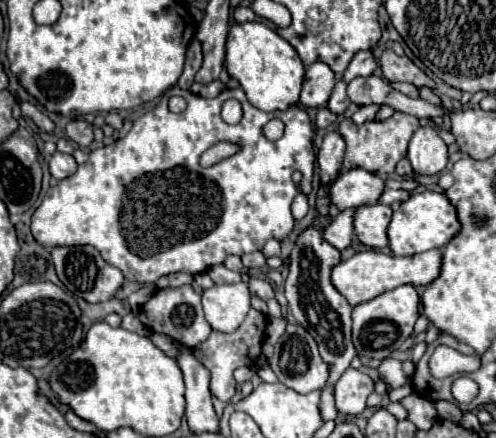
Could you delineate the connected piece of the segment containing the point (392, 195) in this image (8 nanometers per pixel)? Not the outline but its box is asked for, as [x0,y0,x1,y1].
[379,188,411,204]

